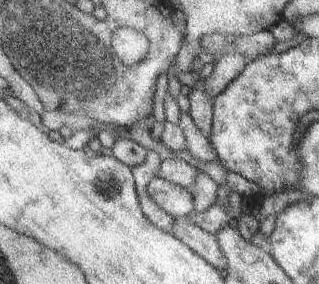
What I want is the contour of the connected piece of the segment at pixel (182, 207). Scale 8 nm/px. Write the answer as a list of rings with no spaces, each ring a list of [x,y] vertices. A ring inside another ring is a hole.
[[[156,176],[149,185],[152,199],[176,219],[189,219],[195,211],[195,198],[181,185]]]

